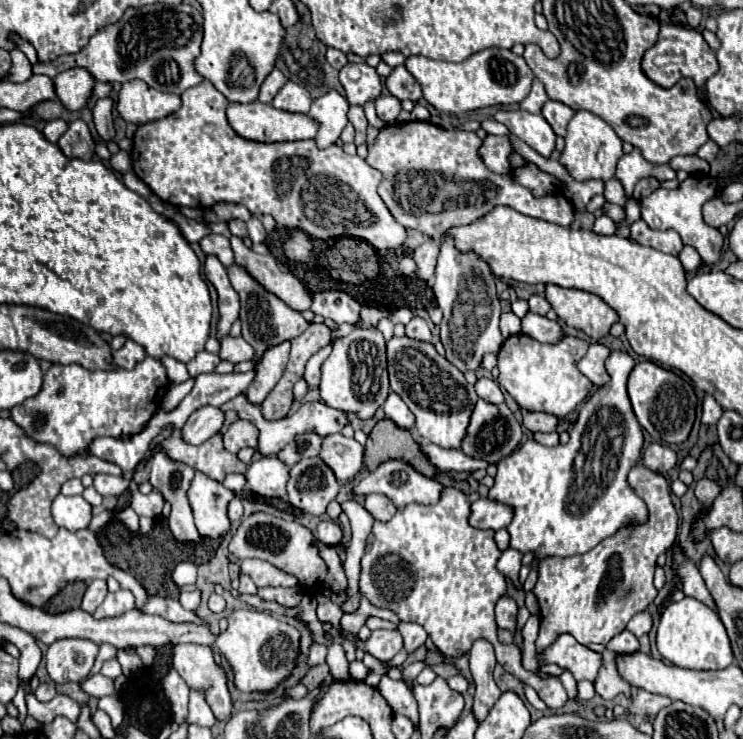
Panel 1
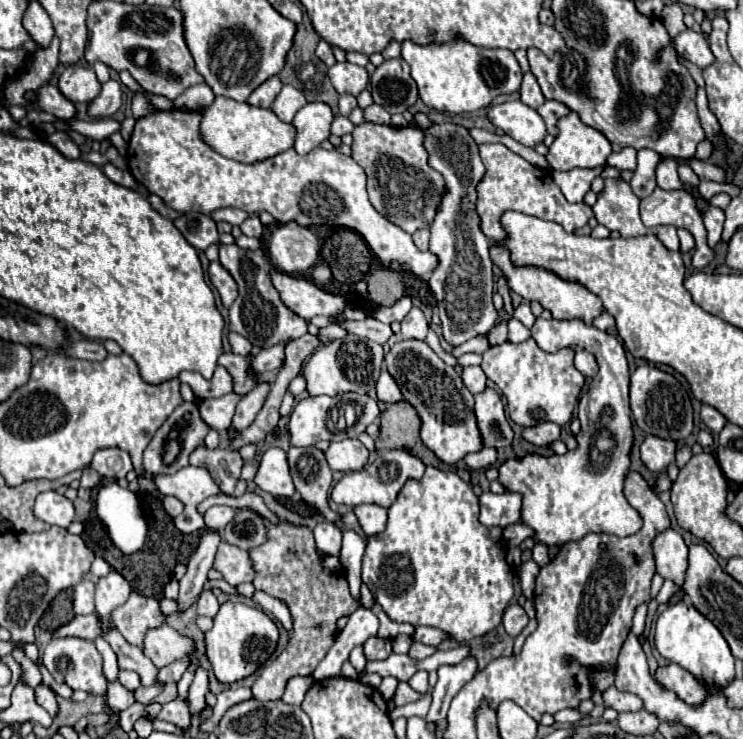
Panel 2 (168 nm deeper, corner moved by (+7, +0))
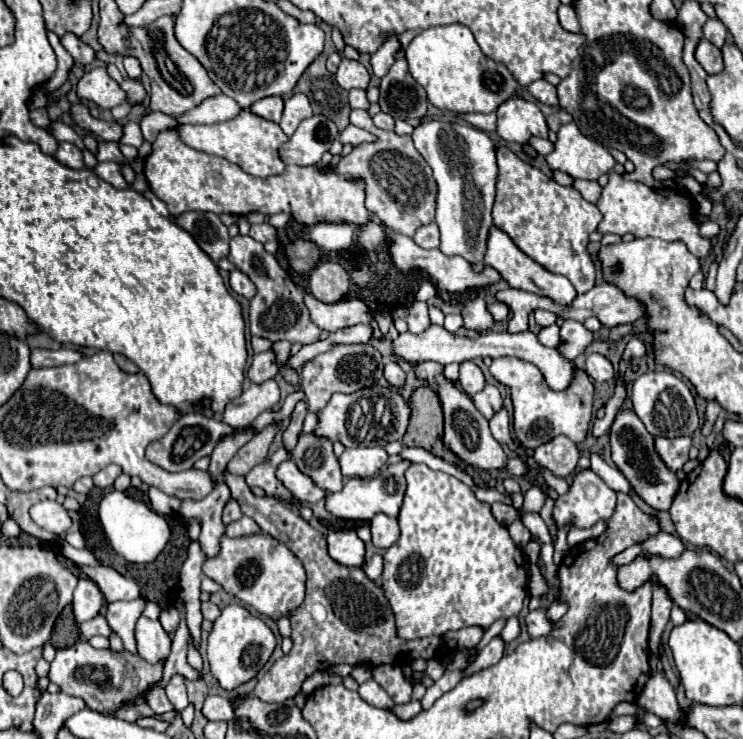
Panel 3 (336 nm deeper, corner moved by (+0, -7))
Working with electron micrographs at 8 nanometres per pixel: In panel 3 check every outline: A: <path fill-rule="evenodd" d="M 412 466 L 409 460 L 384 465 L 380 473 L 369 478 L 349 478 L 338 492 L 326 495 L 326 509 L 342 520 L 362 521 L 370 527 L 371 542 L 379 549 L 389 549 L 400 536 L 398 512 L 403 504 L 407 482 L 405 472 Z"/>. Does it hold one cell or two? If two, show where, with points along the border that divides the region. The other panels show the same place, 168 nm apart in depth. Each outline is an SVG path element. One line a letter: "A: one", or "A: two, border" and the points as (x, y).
A: two, border (397, 519), (377, 512), (367, 522)

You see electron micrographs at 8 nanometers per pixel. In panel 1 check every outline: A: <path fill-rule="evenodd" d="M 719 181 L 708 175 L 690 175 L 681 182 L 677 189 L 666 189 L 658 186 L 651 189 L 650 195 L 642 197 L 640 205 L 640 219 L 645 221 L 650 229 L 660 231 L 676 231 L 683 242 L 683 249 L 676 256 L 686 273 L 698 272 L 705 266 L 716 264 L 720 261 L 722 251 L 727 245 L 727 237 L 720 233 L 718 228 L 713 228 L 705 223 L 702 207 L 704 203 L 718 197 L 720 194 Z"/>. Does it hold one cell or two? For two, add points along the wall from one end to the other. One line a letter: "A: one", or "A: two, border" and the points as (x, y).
A: two, border (684, 246), (691, 246), (705, 265)

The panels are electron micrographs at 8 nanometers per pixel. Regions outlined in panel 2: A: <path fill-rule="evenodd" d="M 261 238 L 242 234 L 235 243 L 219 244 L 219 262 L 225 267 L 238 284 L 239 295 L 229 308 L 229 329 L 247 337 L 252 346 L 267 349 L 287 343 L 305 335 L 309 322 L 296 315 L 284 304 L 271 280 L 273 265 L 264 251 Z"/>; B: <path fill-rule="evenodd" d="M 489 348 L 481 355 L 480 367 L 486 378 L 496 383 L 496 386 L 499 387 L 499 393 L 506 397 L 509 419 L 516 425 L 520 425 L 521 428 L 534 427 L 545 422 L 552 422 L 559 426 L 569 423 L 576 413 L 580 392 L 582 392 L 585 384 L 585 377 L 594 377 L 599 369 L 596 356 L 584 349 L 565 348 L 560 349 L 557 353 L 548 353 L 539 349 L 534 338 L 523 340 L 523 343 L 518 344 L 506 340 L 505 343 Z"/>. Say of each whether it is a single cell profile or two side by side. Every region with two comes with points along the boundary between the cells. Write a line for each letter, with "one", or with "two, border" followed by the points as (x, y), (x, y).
A: two, border (235, 241), (240, 247), (247, 250), (261, 249)
B: two, border (575, 350), (573, 364), (585, 376)

